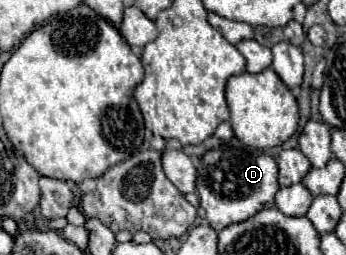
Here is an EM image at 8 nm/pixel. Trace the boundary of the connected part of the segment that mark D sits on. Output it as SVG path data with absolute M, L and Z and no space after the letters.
M222 143L196 161L196 171L196 191L200 195L200 207L204 209L204 221L214 231L246 221L264 207L274 207L274 195L280 189L278 167L268 153L246 151Z

